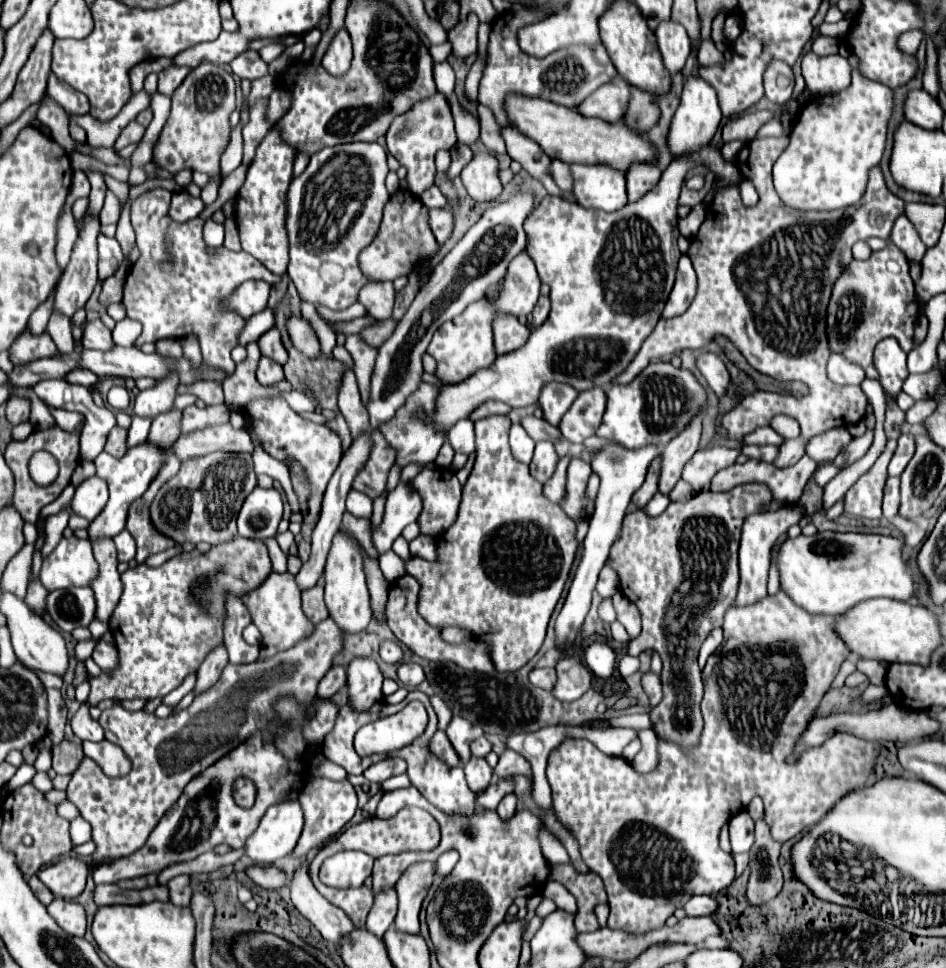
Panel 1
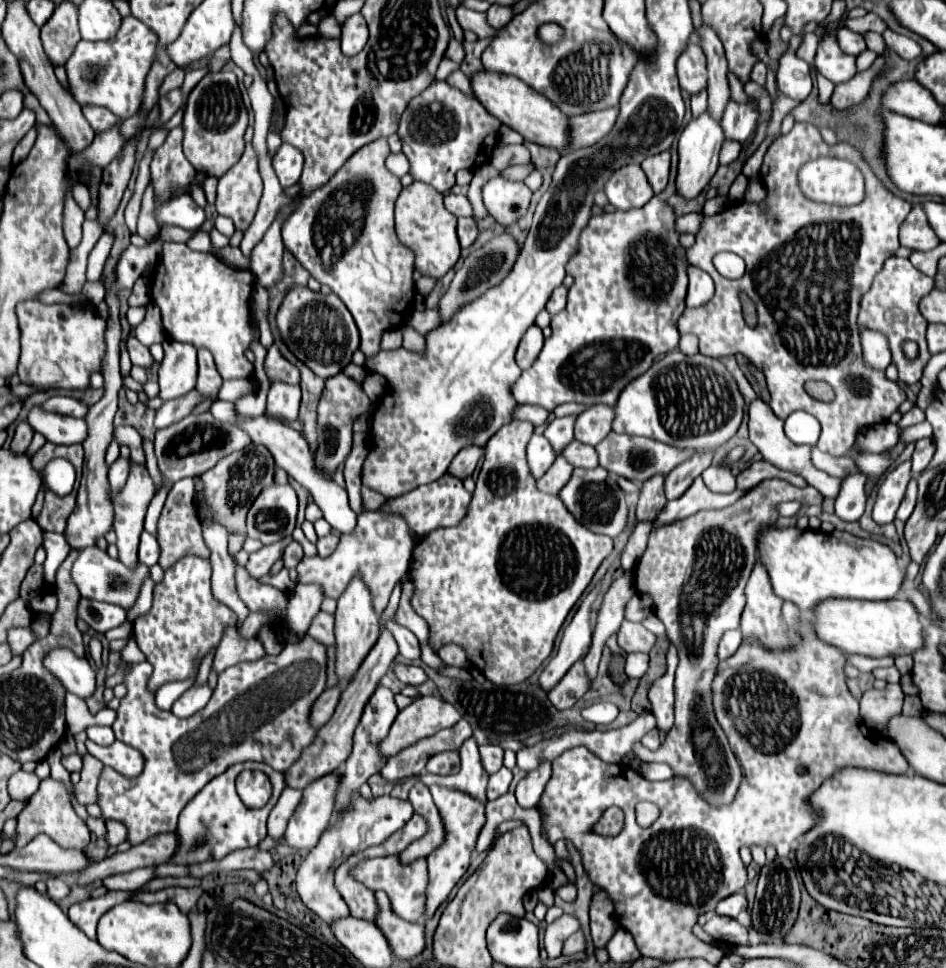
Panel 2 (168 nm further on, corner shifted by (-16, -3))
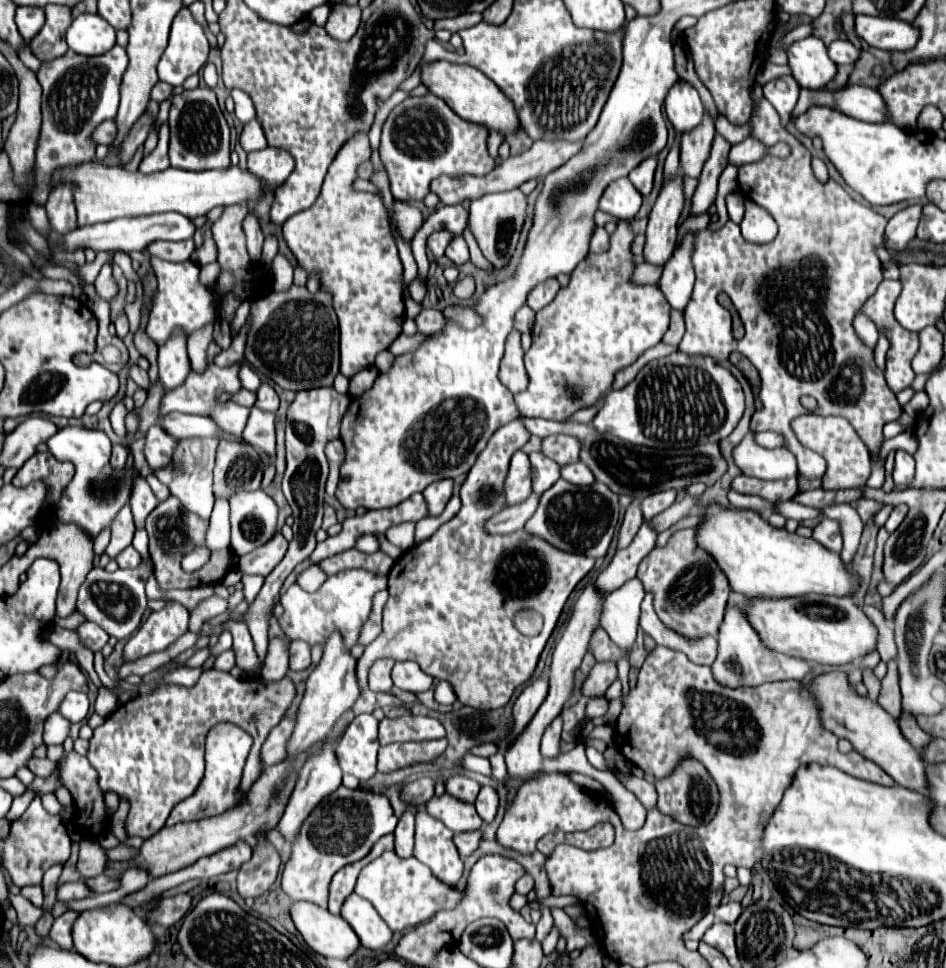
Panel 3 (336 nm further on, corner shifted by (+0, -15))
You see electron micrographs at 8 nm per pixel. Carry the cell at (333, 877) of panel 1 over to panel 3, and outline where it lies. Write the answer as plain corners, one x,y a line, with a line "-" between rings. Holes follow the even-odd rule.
386,851
384,855
368,863
362,869
354,891
374,905
378,915
384,919
384,923
392,931
404,931
404,929
416,927
428,921
438,911
454,909
464,897
462,889
450,887
442,883
440,879
436,879
432,871
426,865
422,865
418,859
414,857
402,859
394,851

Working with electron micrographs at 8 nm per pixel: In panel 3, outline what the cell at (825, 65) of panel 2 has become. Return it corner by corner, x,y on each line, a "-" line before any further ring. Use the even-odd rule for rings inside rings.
810,35
786,47
788,67
800,87
822,89
836,75
836,63
828,57
822,39

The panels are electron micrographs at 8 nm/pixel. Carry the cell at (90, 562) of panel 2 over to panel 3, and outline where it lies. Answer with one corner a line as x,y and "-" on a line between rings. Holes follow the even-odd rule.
135,531
132,545
142,557
140,565
136,569
118,569
114,573
108,573
102,567
92,569
88,573
86,581
80,587
78,603
76,603
76,609
82,611
88,621
94,621
110,637
116,637
118,641
130,639
130,635
140,627
142,615
148,607
144,587
146,587
146,581
152,573
152,565
150,565
150,555
148,555
148,535
146,535
146,531

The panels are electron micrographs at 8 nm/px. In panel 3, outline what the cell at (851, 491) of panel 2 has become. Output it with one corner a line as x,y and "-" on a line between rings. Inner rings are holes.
822,519
812,533
812,539
816,539
820,545
824,545
826,549
830,549
834,553
840,553
840,549
842,549
840,527
832,519

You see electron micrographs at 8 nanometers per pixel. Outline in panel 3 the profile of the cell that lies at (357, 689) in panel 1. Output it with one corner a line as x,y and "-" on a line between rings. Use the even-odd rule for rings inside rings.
370,713
354,717
336,745
342,771
366,783
376,773
378,747
378,721

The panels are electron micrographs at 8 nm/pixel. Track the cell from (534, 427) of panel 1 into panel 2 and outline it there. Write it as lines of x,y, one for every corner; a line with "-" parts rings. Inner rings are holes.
576,439
564,447
562,451
562,457
566,461
570,461
574,467
596,467
598,465
598,455
596,455
596,449
594,447
588,447
584,443
578,443

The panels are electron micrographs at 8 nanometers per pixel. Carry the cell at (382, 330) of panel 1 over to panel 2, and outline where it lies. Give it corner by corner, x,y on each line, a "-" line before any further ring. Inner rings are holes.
428,309
428,311
414,311
408,319
408,325
414,327
420,335
426,335
428,331
438,327
438,319
436,319
436,309

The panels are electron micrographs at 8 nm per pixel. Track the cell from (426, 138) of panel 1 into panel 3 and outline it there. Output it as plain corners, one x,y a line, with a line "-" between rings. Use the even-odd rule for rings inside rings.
426,93
422,97
404,99
388,115
384,129
382,129
382,141
380,141
380,157
382,157
382,163
388,171
390,189
392,189
394,199
398,199
398,201
422,201
428,195
430,181
440,177
440,175
464,175
464,173
486,175
488,171
492,171
492,167
496,163
488,155
486,137
488,137
486,127
482,127
478,123
464,121
440,97
436,97
432,93

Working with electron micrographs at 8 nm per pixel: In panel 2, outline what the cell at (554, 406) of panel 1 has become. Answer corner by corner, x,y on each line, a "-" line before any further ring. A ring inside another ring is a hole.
566,415
562,419
554,419
548,429
544,431
546,439
552,443
556,455
562,453
562,449
574,439
574,421
578,415

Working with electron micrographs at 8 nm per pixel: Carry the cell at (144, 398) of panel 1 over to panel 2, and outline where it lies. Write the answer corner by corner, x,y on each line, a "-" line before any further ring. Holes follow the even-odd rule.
172,339
162,341
164,359
158,369
160,399
170,401
188,395
196,387
196,347

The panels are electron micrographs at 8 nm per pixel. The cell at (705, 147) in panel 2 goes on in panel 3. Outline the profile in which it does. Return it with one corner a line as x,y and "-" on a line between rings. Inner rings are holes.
678,171
678,175
672,181
664,183
658,195
658,201
650,213
646,243
644,243
646,263
664,267
674,253
676,235
678,235
678,219
684,207
682,179
684,179
684,173

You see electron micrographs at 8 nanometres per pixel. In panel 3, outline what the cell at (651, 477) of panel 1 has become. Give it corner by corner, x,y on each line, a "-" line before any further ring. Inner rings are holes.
634,499
634,503
626,509
624,521
618,531
618,549
624,549
632,543
632,539
642,523
644,523
644,519
642,519
642,511
640,511
640,503
638,503
638,499

